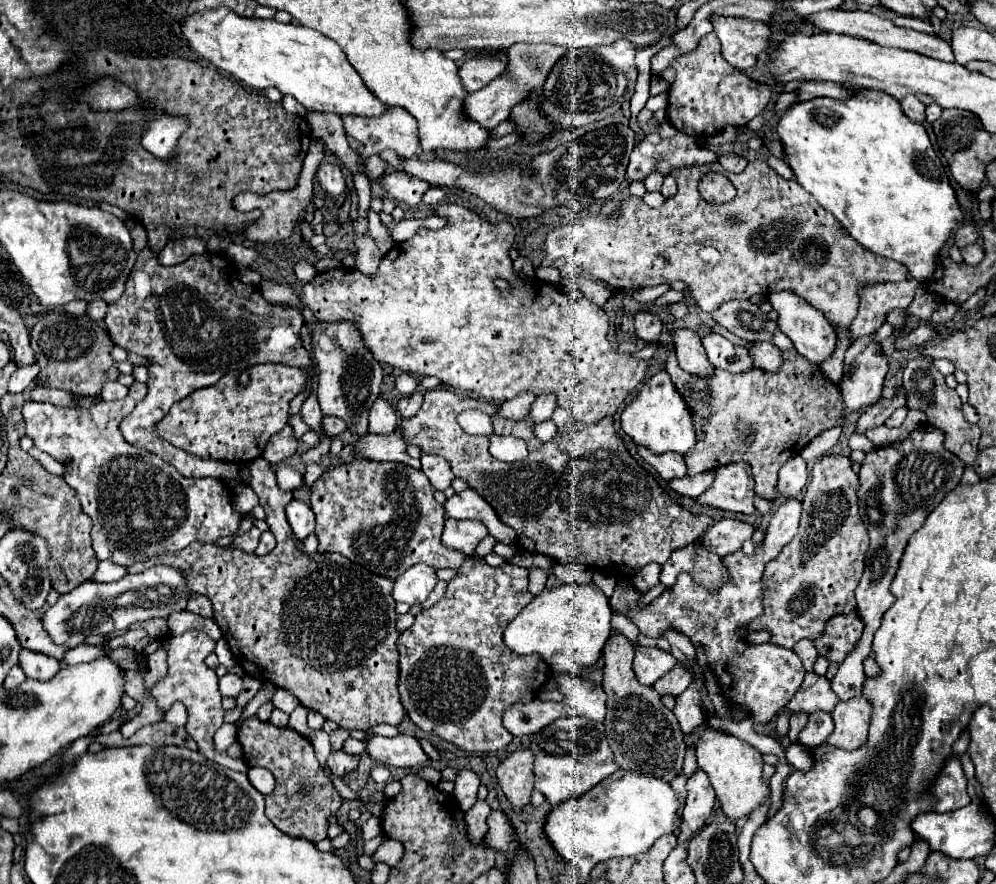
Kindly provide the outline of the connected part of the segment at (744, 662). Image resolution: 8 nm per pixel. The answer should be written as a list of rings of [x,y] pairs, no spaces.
[[[790,498],[786,502],[782,502],[772,520],[770,520],[770,526],[766,530],[766,540],[762,544],[762,548],[756,548],[754,556],[748,558],[744,552],[736,552],[732,556],[724,556],[724,564],[728,564],[728,570],[732,572],[732,580],[728,584],[724,584],[724,588],[720,592],[716,592],[716,596],[712,596],[712,592],[708,592],[706,588],[700,588],[692,576],[684,576],[680,574],[680,580],[672,586],[672,588],[666,588],[662,596],[658,596],[646,610],[640,610],[636,612],[636,616],[632,616],[632,622],[638,626],[638,630],[642,634],[648,634],[648,636],[654,636],[654,638],[660,638],[662,632],[666,628],[674,628],[674,630],[680,630],[684,632],[686,636],[690,636],[690,640],[698,646],[698,644],[704,644],[706,650],[708,650],[708,662],[720,682],[720,688],[726,696],[728,702],[732,702],[732,706],[742,706],[746,708],[754,722],[762,722],[766,724],[774,714],[778,714],[778,710],[782,706],[786,706],[790,702],[790,698],[798,692],[798,688],[802,686],[804,682],[804,676],[806,676],[806,670],[804,666],[800,664],[800,658],[796,656],[796,652],[792,650],[786,650],[786,648],[778,648],[776,644],[748,644],[746,640],[742,640],[736,630],[740,626],[748,626],[748,622],[752,618],[756,618],[760,612],[762,612],[762,572],[764,572],[764,566],[766,562],[774,560],[778,554],[780,554],[780,548],[784,544],[788,544],[796,532],[798,532],[798,526],[800,526],[800,516],[802,516],[802,502],[796,500],[796,498]]]

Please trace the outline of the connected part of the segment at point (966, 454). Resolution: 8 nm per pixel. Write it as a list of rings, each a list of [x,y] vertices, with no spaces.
[[[912,358],[904,368],[904,390],[906,390],[906,406],[922,410],[928,416],[928,422],[942,432],[946,432],[944,448],[950,450],[956,458],[960,458],[966,466],[974,466],[978,458],[978,440],[980,428],[970,424],[962,414],[962,402],[954,390],[950,390],[944,382],[944,376],[934,368],[932,358]]]

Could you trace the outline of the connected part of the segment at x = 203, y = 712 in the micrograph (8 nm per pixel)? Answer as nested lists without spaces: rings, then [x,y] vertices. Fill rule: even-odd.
[[[190,630],[190,632],[184,632],[180,636],[172,636],[170,646],[168,646],[168,662],[172,662],[170,672],[162,682],[158,682],[152,688],[152,694],[154,694],[154,700],[158,702],[162,712],[168,712],[174,702],[182,702],[186,706],[186,712],[188,712],[186,732],[188,732],[190,738],[196,740],[200,752],[208,760],[214,760],[214,762],[218,762],[218,764],[222,764],[222,766],[226,766],[230,770],[246,772],[248,766],[246,766],[244,760],[232,760],[228,754],[218,754],[212,748],[212,736],[224,722],[222,720],[224,710],[222,710],[222,704],[220,704],[222,694],[218,690],[218,676],[216,676],[214,670],[210,670],[204,664],[204,658],[208,654],[212,654],[214,644],[216,642],[212,638],[208,638],[204,632],[198,632],[198,630]]]

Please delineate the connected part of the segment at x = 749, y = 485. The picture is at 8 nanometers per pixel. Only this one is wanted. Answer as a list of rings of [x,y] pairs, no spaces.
[[[734,462],[716,470],[714,484],[696,498],[698,504],[714,506],[730,512],[752,514],[754,508],[754,480],[748,462]]]

